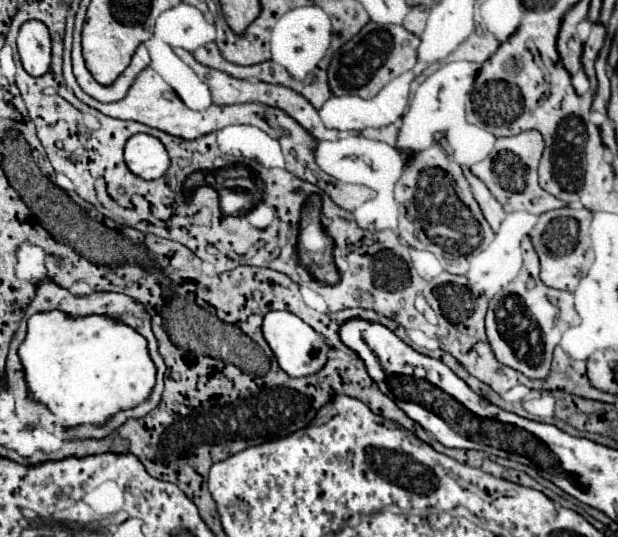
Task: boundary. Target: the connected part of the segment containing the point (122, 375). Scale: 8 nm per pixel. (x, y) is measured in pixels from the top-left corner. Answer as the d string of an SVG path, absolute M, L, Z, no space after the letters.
M57 309L35 313L27 319L27 337L17 353L25 371L29 395L35 401L47 405L47 409L55 417L55 423L63 429L71 429L77 425L101 427L119 411L137 407L149 397L157 375L157 367L149 357L145 337L141 337L141 333L137 333L133 327L125 325L117 317L109 315L71 317L69 313Z

